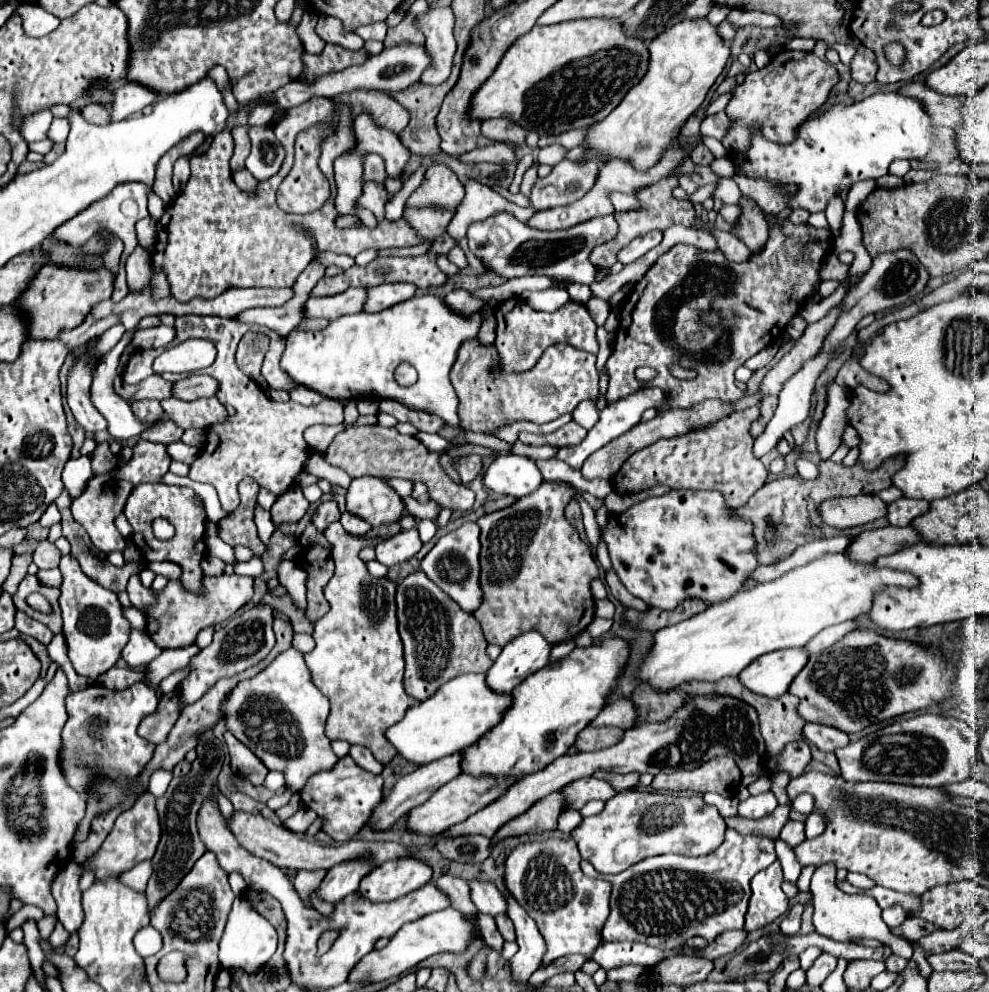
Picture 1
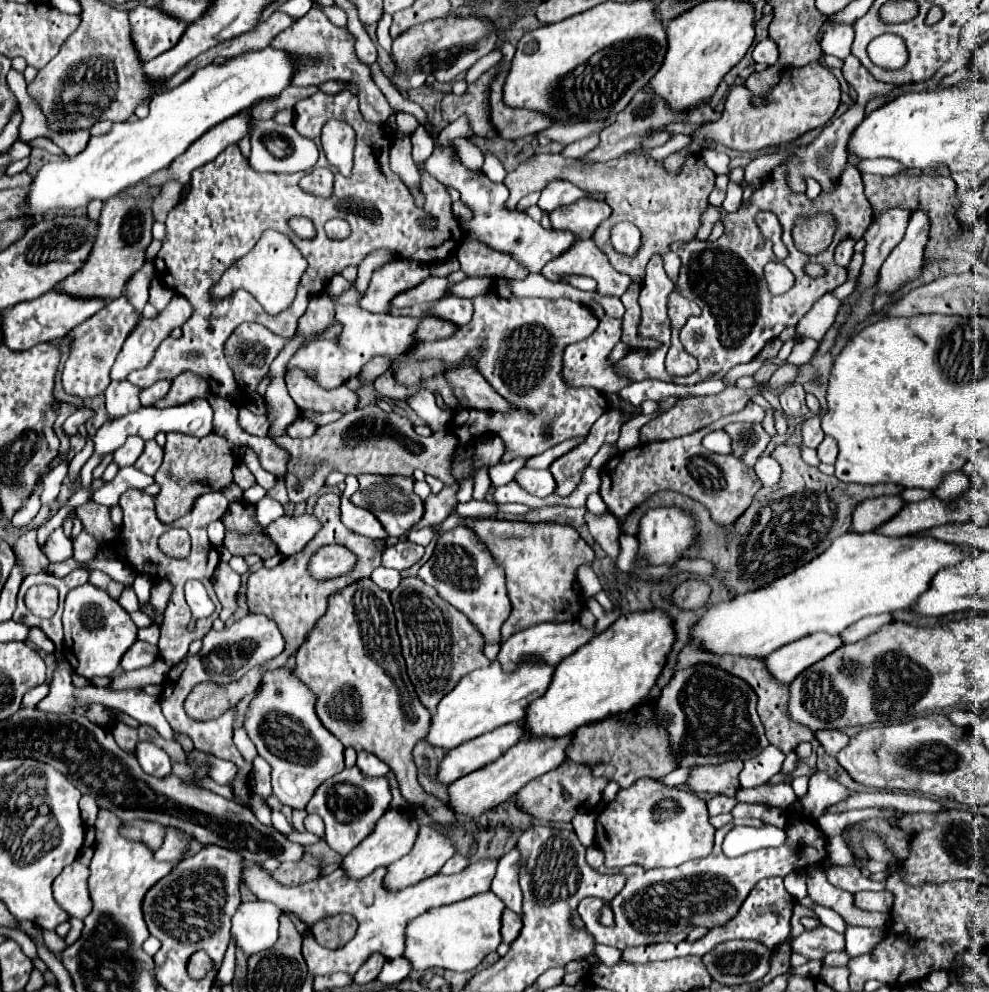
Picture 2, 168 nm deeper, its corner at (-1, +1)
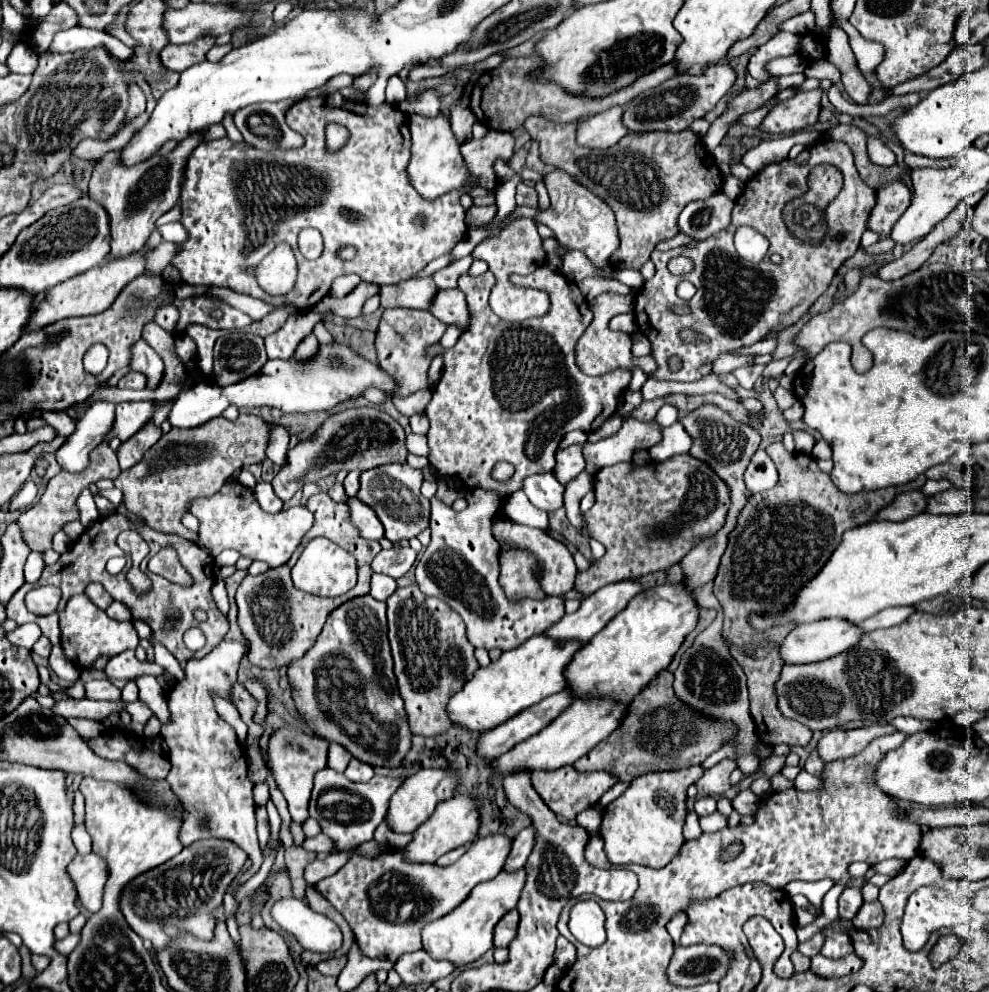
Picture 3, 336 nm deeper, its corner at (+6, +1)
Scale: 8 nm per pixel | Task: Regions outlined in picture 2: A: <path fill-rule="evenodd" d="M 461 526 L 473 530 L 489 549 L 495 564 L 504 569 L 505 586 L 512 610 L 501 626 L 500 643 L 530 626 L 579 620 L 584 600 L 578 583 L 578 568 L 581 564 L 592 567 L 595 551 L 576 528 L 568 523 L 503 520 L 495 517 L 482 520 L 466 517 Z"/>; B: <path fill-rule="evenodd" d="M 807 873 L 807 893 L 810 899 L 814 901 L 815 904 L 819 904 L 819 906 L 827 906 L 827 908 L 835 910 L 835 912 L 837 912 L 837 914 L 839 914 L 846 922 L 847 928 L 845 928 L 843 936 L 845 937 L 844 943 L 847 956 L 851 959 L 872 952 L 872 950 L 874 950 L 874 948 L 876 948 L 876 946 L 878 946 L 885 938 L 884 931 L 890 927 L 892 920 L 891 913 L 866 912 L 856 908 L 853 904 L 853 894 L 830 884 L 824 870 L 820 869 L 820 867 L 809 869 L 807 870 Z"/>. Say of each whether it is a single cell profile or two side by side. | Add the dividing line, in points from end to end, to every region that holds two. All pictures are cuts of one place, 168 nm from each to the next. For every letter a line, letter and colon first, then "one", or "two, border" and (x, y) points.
A: one
B: two, border (847, 925), (874, 927), (879, 928), (883, 932)

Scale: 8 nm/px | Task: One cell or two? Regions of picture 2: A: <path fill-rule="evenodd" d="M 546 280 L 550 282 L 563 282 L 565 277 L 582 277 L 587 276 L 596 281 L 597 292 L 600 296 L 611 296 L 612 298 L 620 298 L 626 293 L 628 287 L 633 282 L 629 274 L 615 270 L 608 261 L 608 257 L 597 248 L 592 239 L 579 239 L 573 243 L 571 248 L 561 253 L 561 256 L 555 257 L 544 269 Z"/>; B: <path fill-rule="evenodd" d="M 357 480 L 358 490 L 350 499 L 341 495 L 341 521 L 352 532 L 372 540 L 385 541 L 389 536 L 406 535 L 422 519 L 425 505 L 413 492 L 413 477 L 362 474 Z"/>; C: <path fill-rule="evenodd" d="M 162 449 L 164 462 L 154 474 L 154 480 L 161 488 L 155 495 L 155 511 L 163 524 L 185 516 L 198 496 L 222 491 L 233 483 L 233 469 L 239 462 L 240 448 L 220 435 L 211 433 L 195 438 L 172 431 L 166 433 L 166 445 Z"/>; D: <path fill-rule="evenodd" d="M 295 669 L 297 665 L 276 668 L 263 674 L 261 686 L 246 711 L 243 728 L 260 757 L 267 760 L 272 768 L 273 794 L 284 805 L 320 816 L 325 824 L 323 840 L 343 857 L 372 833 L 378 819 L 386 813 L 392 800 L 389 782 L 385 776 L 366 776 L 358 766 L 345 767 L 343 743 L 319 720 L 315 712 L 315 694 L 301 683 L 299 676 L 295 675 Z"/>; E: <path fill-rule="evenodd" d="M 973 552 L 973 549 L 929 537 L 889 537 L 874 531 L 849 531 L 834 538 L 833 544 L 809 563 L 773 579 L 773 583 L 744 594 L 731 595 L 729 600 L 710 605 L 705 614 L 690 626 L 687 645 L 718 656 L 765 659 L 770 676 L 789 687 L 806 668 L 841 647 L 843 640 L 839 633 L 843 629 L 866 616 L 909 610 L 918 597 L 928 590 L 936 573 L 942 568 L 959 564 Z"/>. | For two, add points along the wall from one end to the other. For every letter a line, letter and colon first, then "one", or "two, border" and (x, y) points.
A: one
B: two, border (348, 499), (360, 507), (365, 507), (380, 522), (387, 536)
C: one
D: two, border (345, 768), (326, 779), (305, 803), (305, 808)
E: two, border (838, 635), (821, 631), (814, 632), (790, 643), (785, 643), (764, 658)

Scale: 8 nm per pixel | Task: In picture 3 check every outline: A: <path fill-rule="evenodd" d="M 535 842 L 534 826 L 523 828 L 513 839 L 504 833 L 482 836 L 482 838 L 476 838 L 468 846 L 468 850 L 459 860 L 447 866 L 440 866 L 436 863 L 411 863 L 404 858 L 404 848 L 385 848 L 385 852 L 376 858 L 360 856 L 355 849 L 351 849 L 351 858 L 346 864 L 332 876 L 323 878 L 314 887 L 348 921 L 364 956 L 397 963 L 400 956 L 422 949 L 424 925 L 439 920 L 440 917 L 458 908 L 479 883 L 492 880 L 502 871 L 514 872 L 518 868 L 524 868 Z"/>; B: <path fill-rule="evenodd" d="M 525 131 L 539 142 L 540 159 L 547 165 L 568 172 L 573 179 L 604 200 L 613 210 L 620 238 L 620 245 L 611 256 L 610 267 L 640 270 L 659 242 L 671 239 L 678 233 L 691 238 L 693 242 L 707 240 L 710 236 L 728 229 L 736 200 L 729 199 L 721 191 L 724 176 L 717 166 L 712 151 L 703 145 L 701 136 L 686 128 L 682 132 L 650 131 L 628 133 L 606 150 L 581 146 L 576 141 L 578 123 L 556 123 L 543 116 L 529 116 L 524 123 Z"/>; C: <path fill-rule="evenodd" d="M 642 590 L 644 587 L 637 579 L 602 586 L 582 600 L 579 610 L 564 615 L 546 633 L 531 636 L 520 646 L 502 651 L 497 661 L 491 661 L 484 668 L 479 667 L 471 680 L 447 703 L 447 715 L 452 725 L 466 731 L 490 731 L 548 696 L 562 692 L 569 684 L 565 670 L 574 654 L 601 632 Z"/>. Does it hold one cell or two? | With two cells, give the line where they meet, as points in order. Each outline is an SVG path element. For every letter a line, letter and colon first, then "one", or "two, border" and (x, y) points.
A: two, border (513, 839), (510, 852), (503, 864), (503, 870)
B: two, border (720, 191), (704, 199), (694, 199), (691, 201), (678, 215), (678, 232)
C: two, border (545, 633), (558, 640), (577, 639), (583, 645)

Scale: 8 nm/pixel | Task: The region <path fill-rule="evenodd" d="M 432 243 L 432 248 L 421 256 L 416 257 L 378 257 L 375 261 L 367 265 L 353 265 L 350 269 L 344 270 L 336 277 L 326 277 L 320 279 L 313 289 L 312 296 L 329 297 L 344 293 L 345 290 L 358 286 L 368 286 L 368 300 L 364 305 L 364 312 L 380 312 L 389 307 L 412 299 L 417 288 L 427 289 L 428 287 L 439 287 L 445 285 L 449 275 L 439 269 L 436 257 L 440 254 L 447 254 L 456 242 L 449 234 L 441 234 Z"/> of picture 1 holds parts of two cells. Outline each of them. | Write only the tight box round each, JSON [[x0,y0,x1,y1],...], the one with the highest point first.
[[312,234,456,297],[364,282,417,312]]

